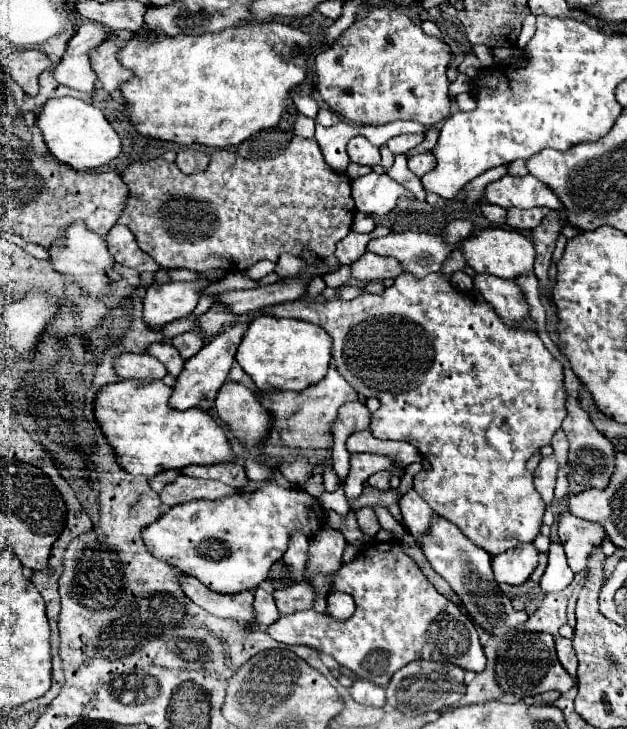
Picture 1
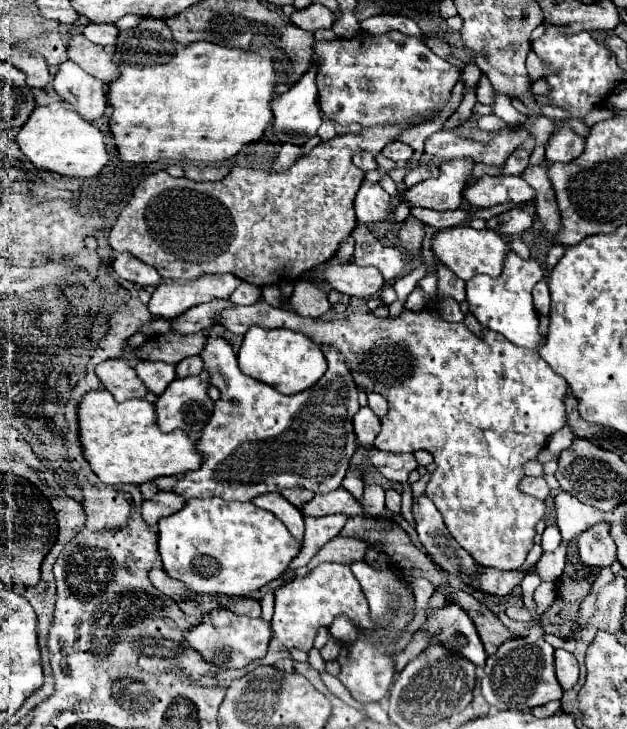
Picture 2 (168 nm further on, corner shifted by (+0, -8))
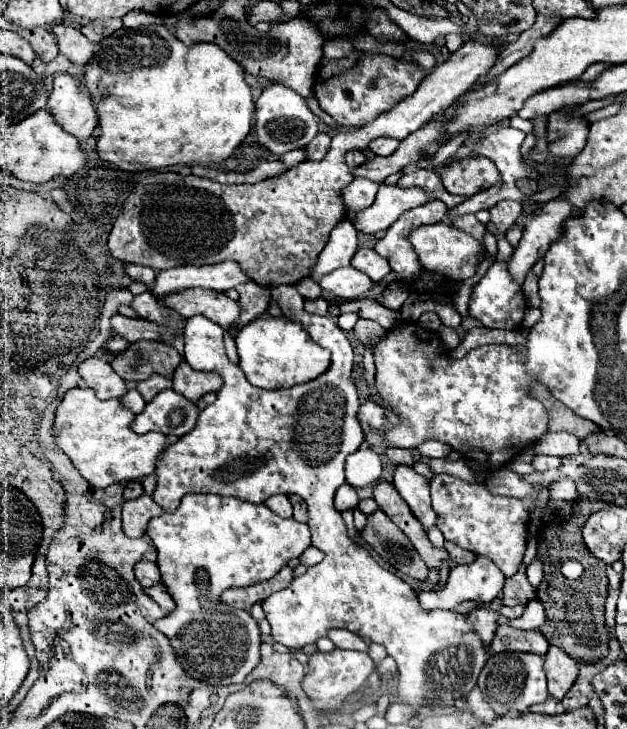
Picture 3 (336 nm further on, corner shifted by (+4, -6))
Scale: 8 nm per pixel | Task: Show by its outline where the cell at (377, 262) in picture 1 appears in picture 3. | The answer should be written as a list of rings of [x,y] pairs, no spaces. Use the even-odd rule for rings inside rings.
[[[346,266],[346,268],[338,268],[330,274],[326,274],[326,278],[322,278],[320,286],[324,290],[334,292],[342,300],[356,300],[356,298],[364,298],[370,292],[370,288],[374,286],[374,282],[362,270],[358,270],[354,266]]]

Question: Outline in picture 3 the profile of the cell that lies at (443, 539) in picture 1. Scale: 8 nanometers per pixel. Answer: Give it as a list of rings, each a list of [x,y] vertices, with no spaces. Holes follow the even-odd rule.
[[[398,466],[394,472],[394,488],[404,498],[404,502],[410,506],[412,514],[418,518],[418,522],[424,526],[424,530],[430,530],[432,524],[436,524],[438,516],[430,502],[428,480],[420,474],[416,474],[408,466]]]

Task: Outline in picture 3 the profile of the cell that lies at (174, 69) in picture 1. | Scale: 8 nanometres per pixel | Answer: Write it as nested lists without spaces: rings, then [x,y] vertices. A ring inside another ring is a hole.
[[[164,22],[138,30],[120,28],[100,42],[100,50],[84,74],[100,116],[98,154],[126,172],[160,170],[172,164],[200,164],[226,160],[248,136],[256,104],[244,80],[244,68],[216,44],[182,44]]]

